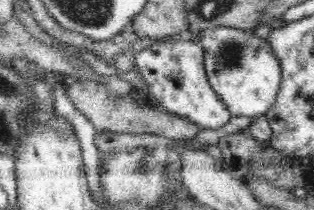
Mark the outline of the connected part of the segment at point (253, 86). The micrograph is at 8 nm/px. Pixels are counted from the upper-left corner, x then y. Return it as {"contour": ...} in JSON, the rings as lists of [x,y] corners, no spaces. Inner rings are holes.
{"contour":[[[230,26],[202,31],[197,39],[203,49],[206,77],[218,98],[233,116],[257,117],[269,110],[281,88],[281,63],[264,38]]]}

